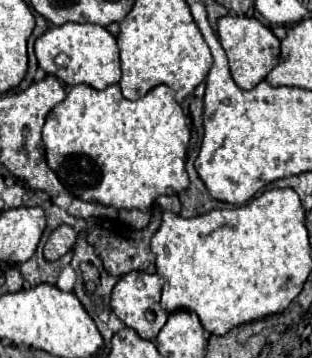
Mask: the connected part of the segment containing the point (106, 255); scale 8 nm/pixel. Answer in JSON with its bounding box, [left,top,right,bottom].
[87,206,161,276]

